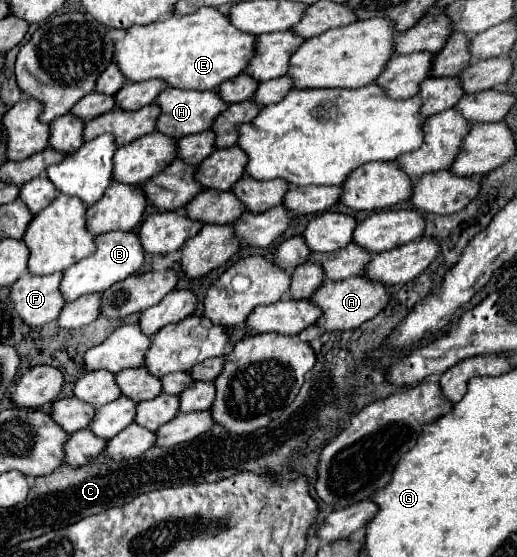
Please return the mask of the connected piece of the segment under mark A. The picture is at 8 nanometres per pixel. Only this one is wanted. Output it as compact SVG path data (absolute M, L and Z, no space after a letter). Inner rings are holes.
M355 276L355 278L347 278L347 280L325 280L323 288L319 288L319 292L315 292L315 296L309 298L317 308L321 308L319 320L315 322L319 328L323 328L325 332L343 332L343 330L353 330L359 328L363 322L371 320L375 314L379 314L387 302L389 302L389 294L387 288L383 284L371 284L367 280L363 280L363 276Z

